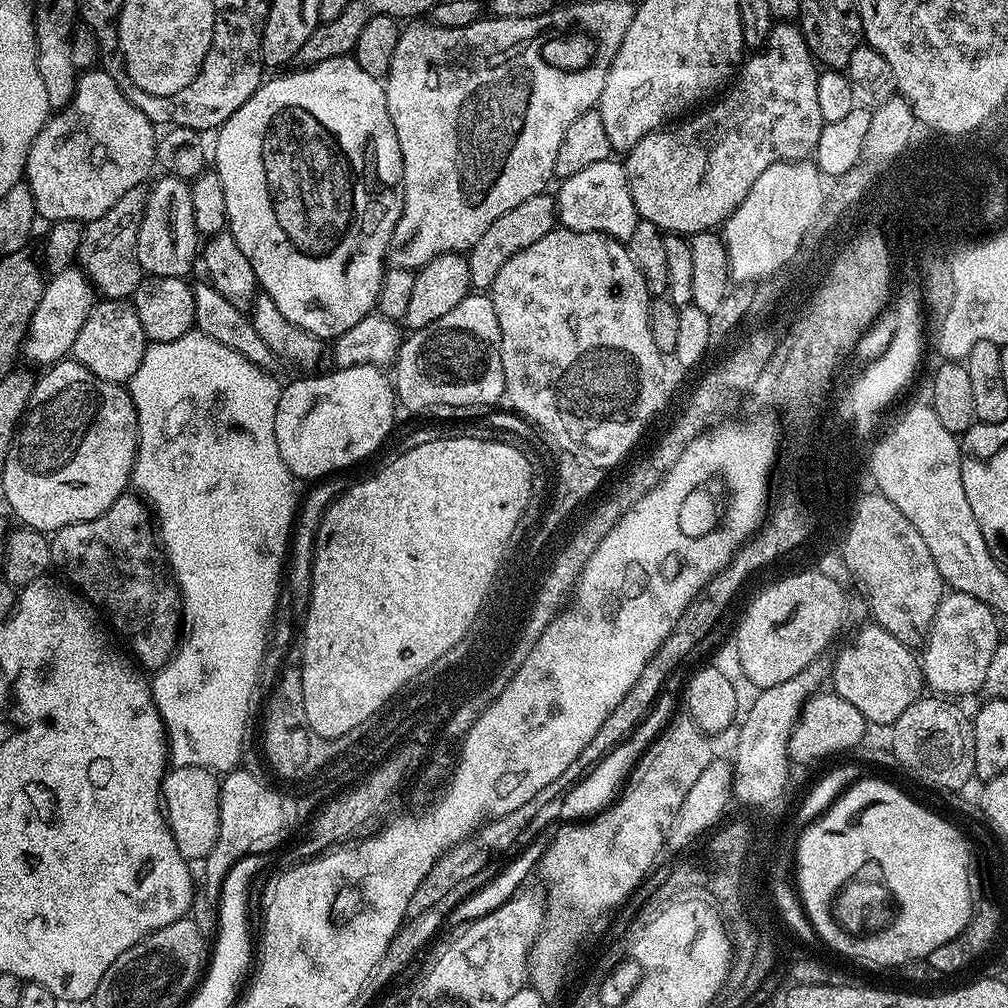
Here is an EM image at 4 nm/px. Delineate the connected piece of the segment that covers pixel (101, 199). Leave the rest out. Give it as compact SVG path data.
M84 70L79 73L74 98L62 109L49 115L44 129L30 146L24 176L34 194L36 211L48 222L58 220L79 220L87 222L102 218L114 202L118 202L130 190L141 187L144 179L157 163L157 129L144 111L118 86L110 73L103 70Z

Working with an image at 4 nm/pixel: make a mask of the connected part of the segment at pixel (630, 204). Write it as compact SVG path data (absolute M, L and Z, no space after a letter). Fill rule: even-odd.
M619 159L594 162L594 166L586 166L586 170L578 170L578 174L560 180L558 186L560 189L555 189L554 195L559 227L575 232L600 232L621 242L628 241L630 234L634 234L638 217L634 198L630 198L626 170Z

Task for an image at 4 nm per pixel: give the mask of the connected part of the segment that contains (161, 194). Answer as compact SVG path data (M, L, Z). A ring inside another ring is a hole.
M161 175L156 185L148 188L148 205L138 230L138 262L148 276L183 276L189 275L192 263L198 260L198 233L194 226L194 205L190 203L189 181L179 180L177 176Z

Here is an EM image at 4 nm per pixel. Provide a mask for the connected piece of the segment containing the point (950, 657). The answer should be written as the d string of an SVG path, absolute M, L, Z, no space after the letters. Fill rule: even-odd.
M949 591L945 595L934 614L934 622L930 626L922 645L922 655L919 657L920 671L924 674L925 685L933 693L944 698L960 698L956 696L968 696L971 692L979 693L983 689L986 669L990 667L990 658L994 658L994 650L1002 639L996 620L998 621L997 613L970 594Z

